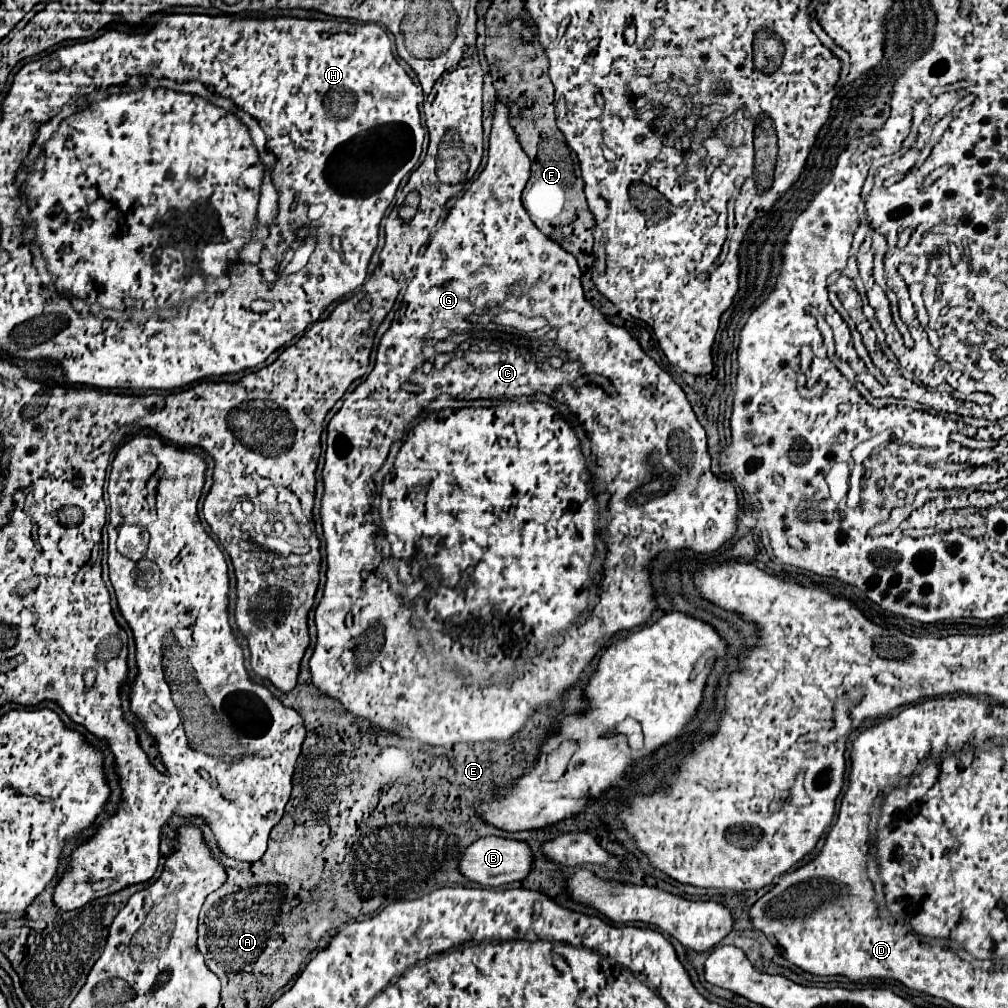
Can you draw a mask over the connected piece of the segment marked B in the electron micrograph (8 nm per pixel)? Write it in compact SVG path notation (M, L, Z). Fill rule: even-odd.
M485 836L479 838L465 850L459 870L473 882L479 882L483 886L503 886L511 884L515 880L525 880L533 866L533 850L523 840L503 838L503 836Z

